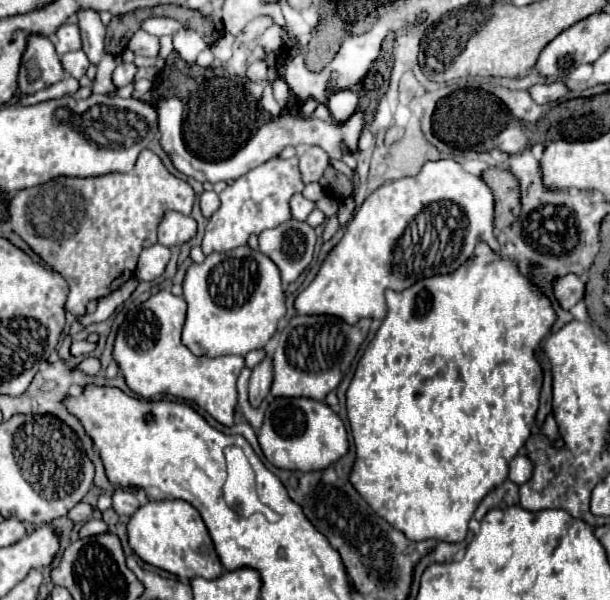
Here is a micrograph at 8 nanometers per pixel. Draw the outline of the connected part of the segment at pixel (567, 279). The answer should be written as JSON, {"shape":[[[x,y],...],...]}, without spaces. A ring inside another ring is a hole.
{"shape":[[[564,275],[554,279],[554,299],[562,309],[570,309],[584,297],[584,283],[576,275]]]}

